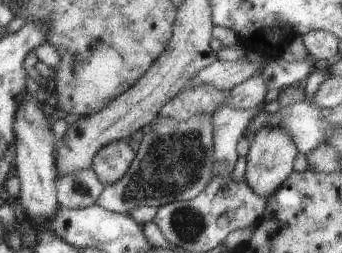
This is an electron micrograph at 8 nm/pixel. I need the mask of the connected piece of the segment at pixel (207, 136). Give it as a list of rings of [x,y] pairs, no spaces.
[[[196,114],[186,122],[162,118],[145,129],[131,169],[122,180],[107,186],[98,205],[106,210],[127,214],[128,210],[138,206],[162,207],[176,201],[192,200],[210,184],[212,162],[214,142],[210,114]]]

